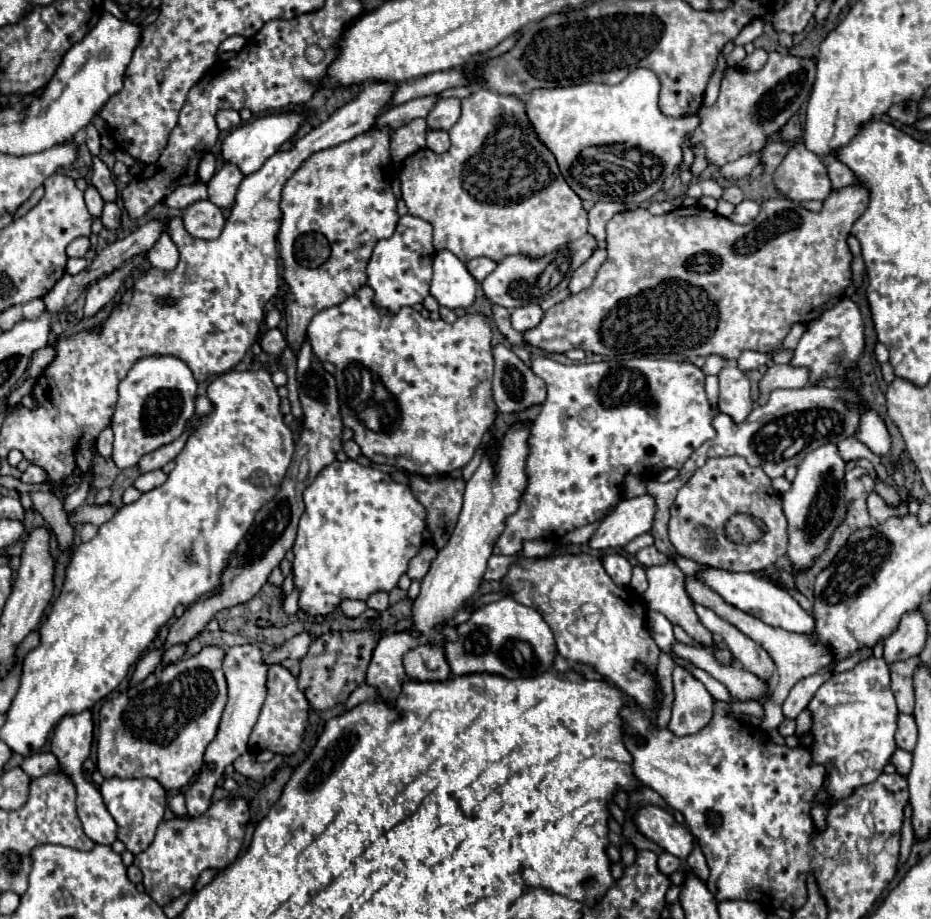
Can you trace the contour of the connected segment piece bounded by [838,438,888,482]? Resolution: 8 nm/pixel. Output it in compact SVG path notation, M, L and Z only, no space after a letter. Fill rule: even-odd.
M846 438L846 440L842 440L842 442L838 444L838 454L840 454L846 462L848 462L848 460L854 460L854 458L868 458L868 460L874 464L874 468L876 468L876 474L878 474L882 480L888 482L888 474L886 474L886 468L880 464L880 458L878 458L874 452L870 452L870 448L864 446L860 440L856 440L856 438Z

